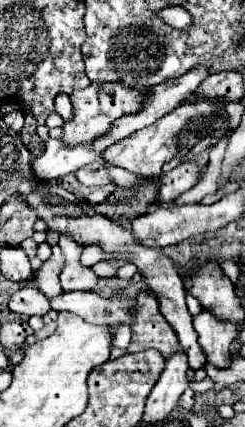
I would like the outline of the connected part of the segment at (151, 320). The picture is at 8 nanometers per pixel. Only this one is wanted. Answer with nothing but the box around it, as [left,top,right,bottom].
[50,291,180,359]

